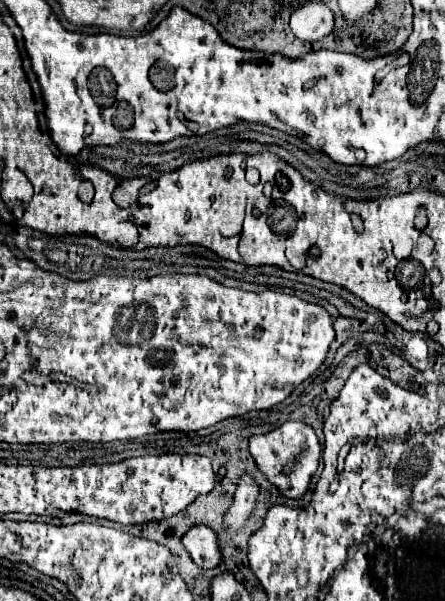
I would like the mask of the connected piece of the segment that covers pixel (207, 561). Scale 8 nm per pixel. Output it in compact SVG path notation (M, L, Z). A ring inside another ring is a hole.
M193 526L181 538L183 548L199 568L215 568L221 562L217 536L207 526Z

